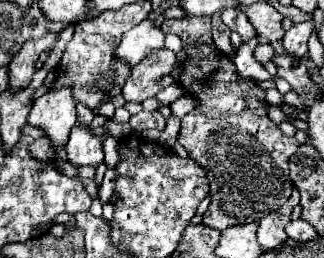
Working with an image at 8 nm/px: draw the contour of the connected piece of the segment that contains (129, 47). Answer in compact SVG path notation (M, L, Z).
M144 20L136 28L126 32L126 36L122 36L122 42L118 44L114 56L116 60L122 60L130 68L134 68L154 48L162 46L164 46L164 32L152 20Z

